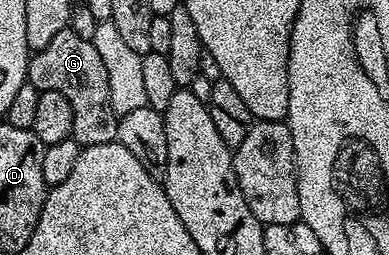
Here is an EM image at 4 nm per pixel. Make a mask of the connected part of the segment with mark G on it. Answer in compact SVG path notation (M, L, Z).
M70 27L57 31L44 49L30 54L26 84L40 93L61 91L61 95L69 99L69 107L73 107L71 136L80 147L116 140L119 117L113 111L113 103L109 103L109 71L105 71L105 62L94 40L78 36Z

